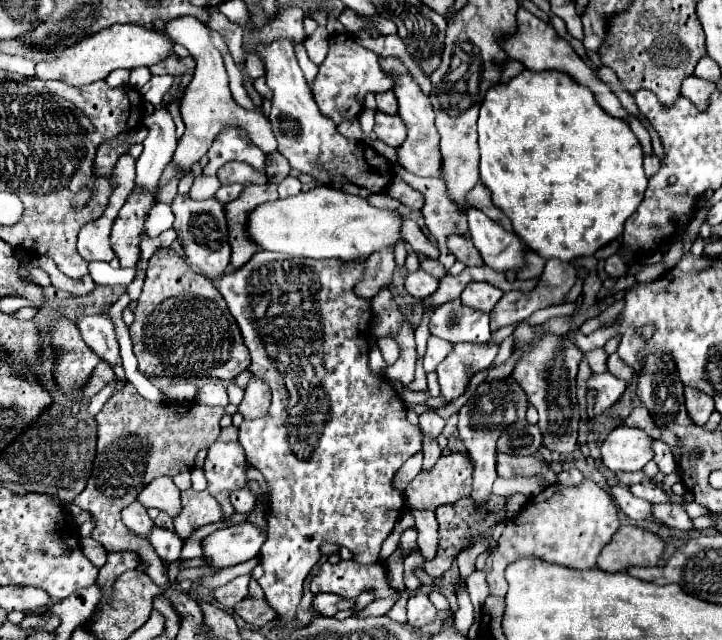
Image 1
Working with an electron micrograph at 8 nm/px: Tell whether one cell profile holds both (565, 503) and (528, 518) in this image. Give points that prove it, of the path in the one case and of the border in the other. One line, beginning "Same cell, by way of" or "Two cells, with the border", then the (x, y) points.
Same cell, by way of (548, 515)

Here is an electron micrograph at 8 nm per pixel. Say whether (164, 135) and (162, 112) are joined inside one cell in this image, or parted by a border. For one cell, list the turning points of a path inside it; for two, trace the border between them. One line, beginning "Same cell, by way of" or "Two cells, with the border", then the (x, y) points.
Same cell, by way of (166, 124)

